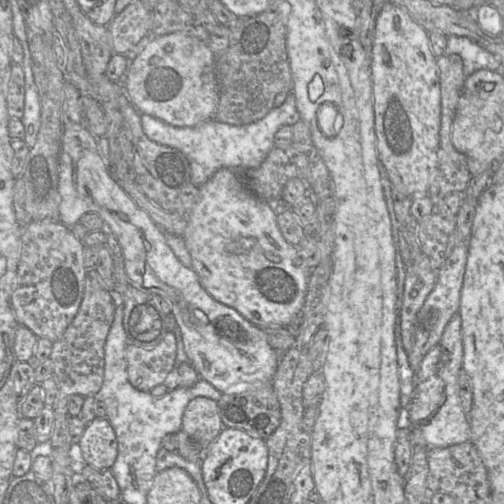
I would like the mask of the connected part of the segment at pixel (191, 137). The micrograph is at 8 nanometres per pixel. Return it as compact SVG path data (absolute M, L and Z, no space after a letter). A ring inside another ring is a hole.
M292 92L284 103L273 107L262 119L247 125L231 125L216 119L209 119L193 127L176 127L148 114L141 114L141 123L147 137L161 145L170 146L182 152L191 168L191 183L202 186L221 168L231 168L240 177L245 172L258 168L274 145L274 135L281 126L294 125L300 120L296 99Z

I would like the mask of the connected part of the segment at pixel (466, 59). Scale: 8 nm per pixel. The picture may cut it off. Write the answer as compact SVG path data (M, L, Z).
M459 36L447 37L445 54L455 54L461 58L465 77L480 69L499 73L500 62L497 57L470 38Z

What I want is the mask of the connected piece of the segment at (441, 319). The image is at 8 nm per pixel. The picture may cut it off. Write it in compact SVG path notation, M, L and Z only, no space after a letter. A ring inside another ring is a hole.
M455 245L448 259L438 270L435 286L417 315L413 345L408 353L409 362L413 367L419 366L425 355L438 344L446 325L459 312L467 258L468 245Z

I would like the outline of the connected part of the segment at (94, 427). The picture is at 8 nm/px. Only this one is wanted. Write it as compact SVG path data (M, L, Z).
M94 418L79 440L80 461L97 469L110 469L118 454L115 431L109 420Z

